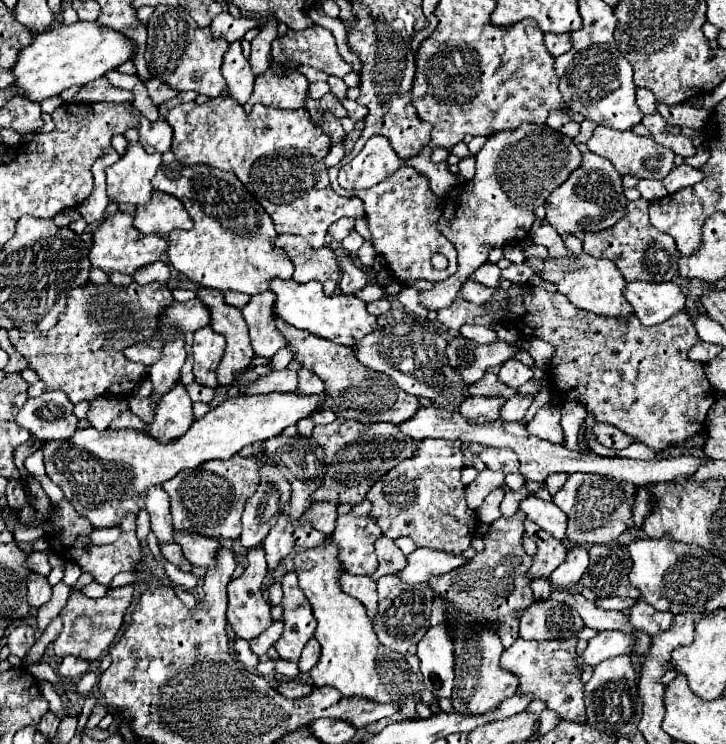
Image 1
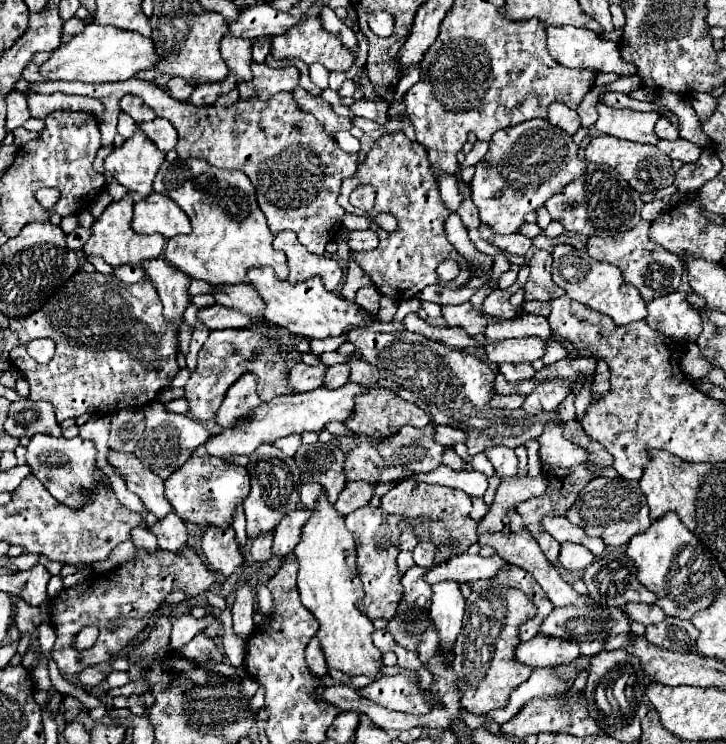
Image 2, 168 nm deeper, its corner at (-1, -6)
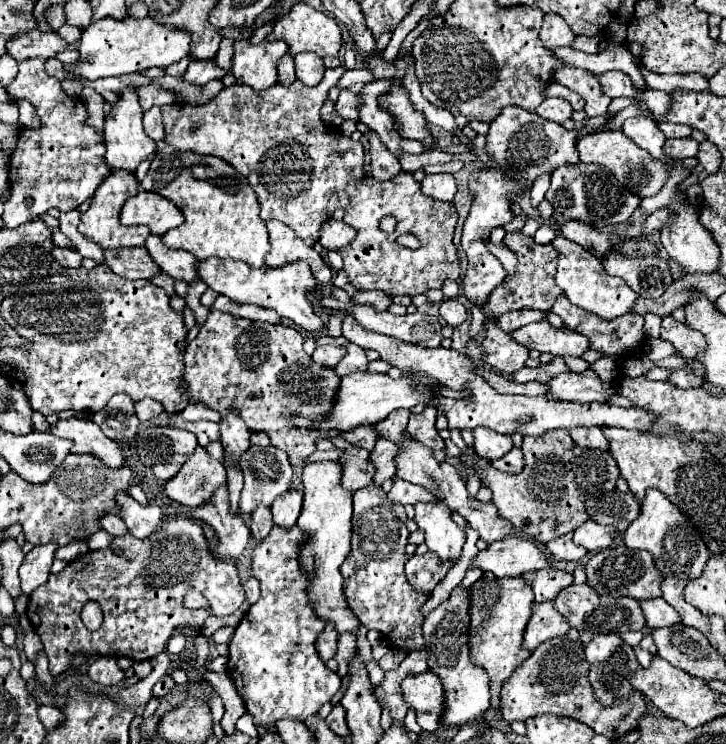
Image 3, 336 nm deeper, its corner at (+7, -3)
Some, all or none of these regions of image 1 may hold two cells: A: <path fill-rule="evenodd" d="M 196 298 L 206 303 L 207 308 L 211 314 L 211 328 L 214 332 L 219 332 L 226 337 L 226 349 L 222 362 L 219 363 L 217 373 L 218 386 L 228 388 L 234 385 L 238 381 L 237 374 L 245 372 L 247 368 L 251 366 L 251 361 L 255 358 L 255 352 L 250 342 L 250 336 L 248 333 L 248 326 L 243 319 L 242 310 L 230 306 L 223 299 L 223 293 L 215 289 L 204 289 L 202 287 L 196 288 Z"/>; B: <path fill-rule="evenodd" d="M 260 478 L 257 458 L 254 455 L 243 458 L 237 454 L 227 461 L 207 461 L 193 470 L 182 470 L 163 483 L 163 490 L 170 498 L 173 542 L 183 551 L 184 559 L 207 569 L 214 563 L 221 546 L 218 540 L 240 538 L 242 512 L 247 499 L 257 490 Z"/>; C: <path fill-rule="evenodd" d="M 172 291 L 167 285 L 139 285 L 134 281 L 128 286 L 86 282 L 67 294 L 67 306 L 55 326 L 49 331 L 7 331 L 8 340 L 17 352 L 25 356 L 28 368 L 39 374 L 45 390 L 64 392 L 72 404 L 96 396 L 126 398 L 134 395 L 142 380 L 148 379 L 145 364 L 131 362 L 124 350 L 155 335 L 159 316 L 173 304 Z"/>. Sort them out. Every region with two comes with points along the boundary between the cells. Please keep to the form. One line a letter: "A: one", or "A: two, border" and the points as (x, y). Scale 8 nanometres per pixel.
A: one
B: two, border (174, 529), (188, 529), (214, 537), (217, 540)
C: one

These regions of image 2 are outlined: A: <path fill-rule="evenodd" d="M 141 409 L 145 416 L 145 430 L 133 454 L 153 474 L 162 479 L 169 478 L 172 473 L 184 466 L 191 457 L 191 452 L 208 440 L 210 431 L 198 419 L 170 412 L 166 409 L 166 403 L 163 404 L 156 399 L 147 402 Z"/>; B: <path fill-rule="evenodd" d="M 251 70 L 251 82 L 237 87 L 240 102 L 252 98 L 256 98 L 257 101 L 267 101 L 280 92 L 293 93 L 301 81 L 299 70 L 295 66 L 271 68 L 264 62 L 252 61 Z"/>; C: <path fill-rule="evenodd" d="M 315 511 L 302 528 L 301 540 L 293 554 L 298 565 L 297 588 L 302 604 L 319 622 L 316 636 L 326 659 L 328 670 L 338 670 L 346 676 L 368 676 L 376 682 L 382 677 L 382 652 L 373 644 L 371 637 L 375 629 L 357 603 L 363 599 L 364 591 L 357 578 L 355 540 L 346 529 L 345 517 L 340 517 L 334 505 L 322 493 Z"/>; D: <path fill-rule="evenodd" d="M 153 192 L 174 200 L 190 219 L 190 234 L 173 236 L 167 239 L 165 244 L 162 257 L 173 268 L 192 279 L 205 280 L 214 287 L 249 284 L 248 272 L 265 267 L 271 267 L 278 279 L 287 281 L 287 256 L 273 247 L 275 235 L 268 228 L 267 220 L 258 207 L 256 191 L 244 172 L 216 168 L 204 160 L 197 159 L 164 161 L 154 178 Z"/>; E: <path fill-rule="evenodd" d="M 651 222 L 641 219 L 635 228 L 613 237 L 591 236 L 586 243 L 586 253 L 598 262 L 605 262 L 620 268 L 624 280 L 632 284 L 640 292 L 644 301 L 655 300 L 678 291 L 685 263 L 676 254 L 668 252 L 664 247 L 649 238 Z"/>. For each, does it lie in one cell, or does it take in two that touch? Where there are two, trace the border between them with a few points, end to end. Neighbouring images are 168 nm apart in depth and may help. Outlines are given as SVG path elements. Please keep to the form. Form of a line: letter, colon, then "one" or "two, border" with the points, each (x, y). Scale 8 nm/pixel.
A: one
B: one
C: one
D: one
E: one

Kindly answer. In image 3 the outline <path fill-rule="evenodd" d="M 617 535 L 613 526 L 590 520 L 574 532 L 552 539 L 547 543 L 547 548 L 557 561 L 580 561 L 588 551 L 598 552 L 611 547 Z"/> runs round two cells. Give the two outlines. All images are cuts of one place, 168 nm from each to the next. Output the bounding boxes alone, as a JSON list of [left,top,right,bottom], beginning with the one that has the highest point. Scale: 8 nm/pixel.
[[573,520,617,552],[547,532,588,561]]

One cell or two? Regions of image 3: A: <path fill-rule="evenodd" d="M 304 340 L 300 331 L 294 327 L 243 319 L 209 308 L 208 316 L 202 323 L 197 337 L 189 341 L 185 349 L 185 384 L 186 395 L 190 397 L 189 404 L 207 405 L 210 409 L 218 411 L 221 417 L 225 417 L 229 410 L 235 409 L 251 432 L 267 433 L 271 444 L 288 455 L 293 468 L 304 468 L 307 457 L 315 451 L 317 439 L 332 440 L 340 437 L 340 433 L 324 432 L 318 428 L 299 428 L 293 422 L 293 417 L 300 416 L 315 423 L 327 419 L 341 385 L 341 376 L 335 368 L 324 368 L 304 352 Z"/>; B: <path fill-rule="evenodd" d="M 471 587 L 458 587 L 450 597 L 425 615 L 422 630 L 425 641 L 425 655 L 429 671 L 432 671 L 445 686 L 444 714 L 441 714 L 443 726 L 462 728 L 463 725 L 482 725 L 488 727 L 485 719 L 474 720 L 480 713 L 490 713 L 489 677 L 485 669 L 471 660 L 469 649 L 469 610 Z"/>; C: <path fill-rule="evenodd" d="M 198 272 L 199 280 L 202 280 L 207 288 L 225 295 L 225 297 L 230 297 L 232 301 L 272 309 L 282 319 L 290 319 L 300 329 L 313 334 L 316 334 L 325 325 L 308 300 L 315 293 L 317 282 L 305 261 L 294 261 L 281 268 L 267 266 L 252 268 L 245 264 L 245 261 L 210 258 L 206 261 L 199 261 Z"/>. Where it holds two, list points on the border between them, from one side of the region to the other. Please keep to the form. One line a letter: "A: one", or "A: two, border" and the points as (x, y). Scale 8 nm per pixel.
A: one
B: one
C: one

